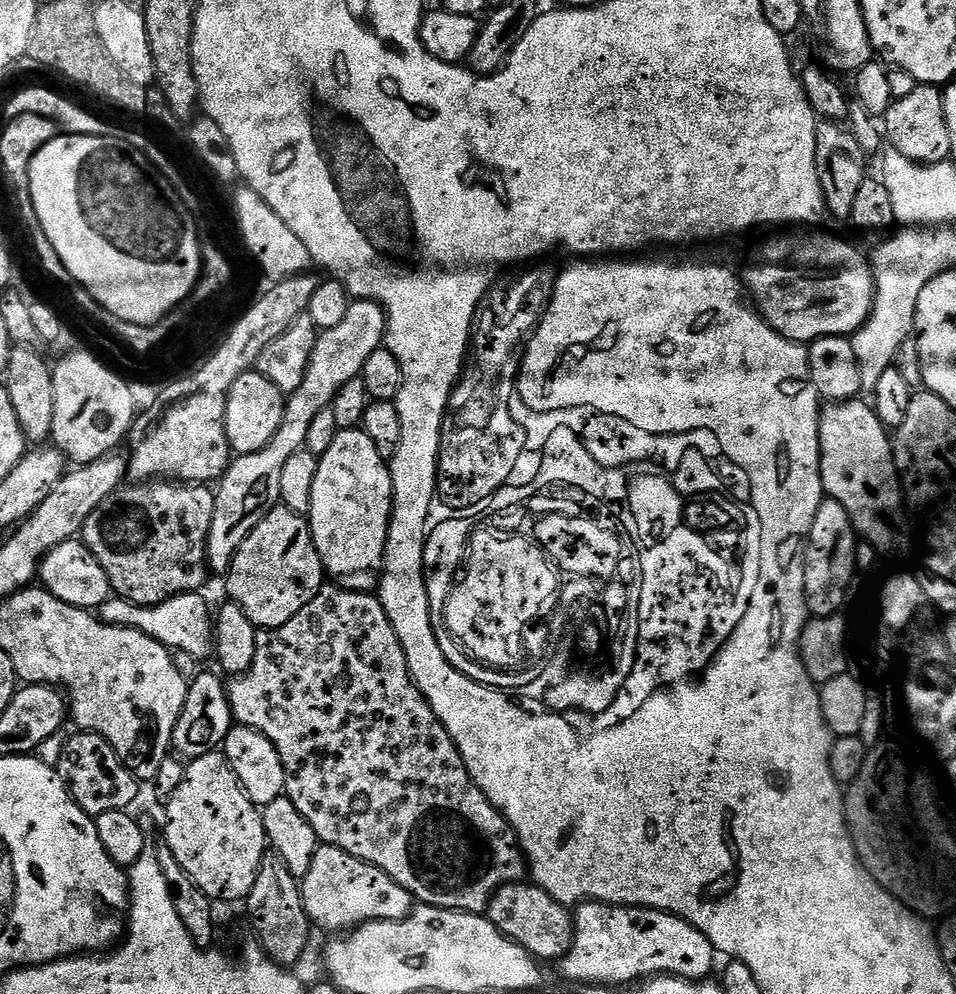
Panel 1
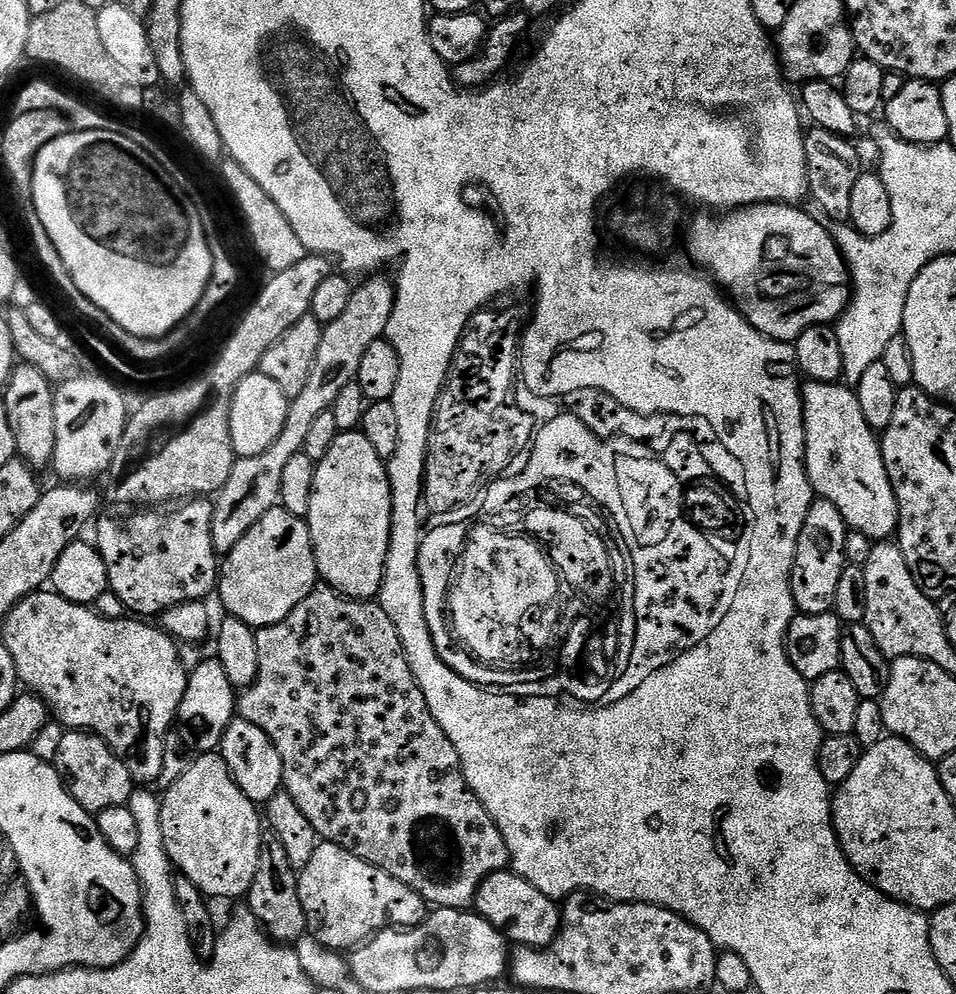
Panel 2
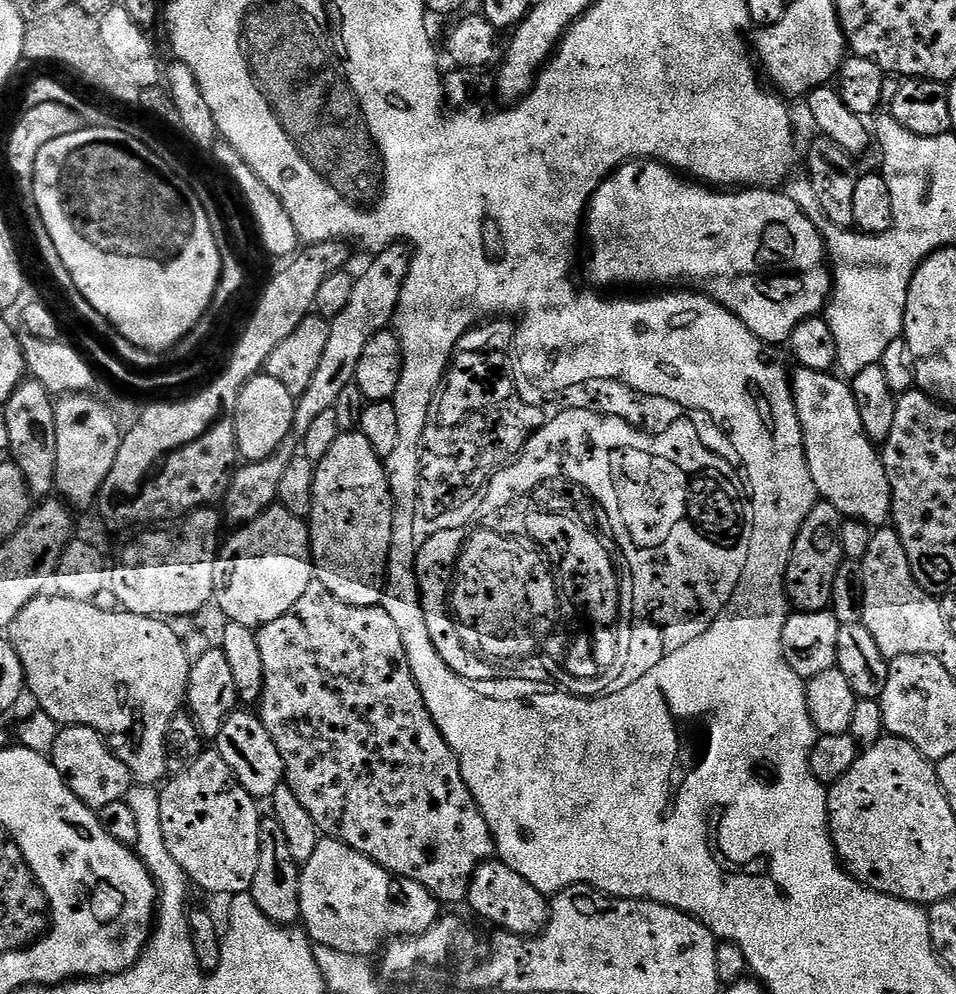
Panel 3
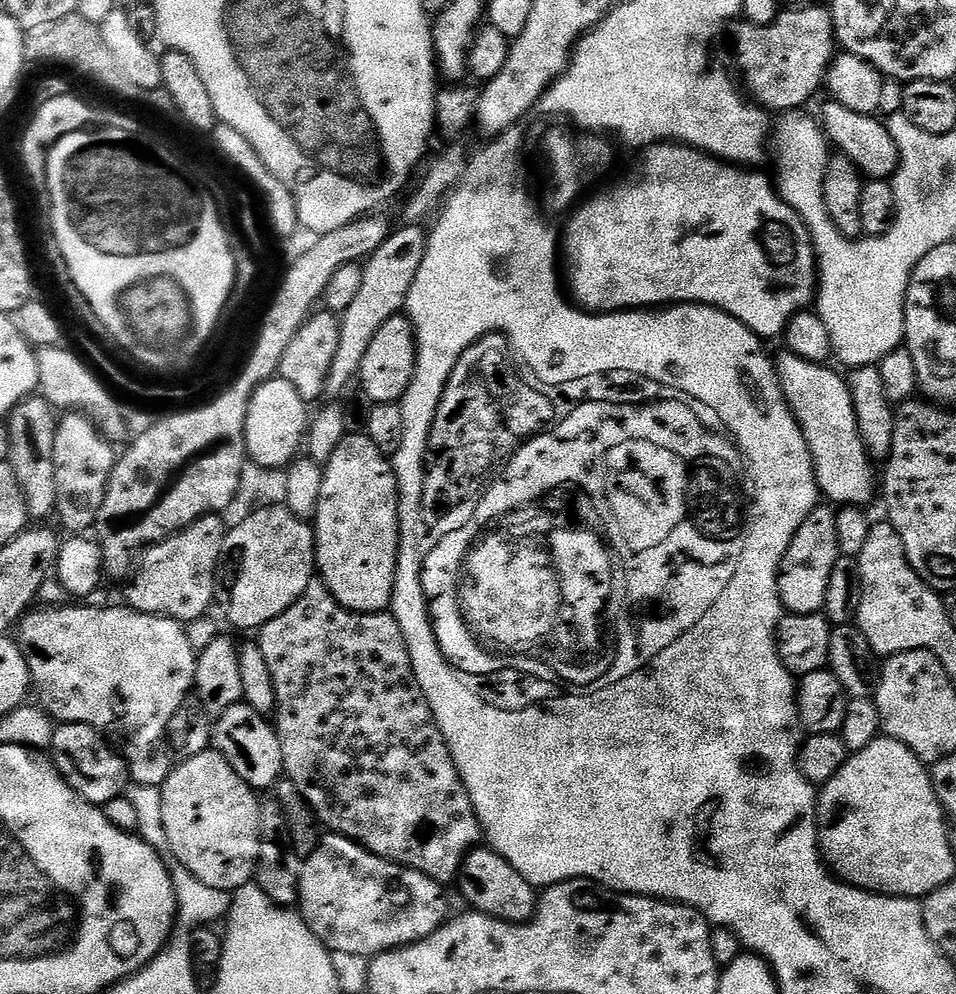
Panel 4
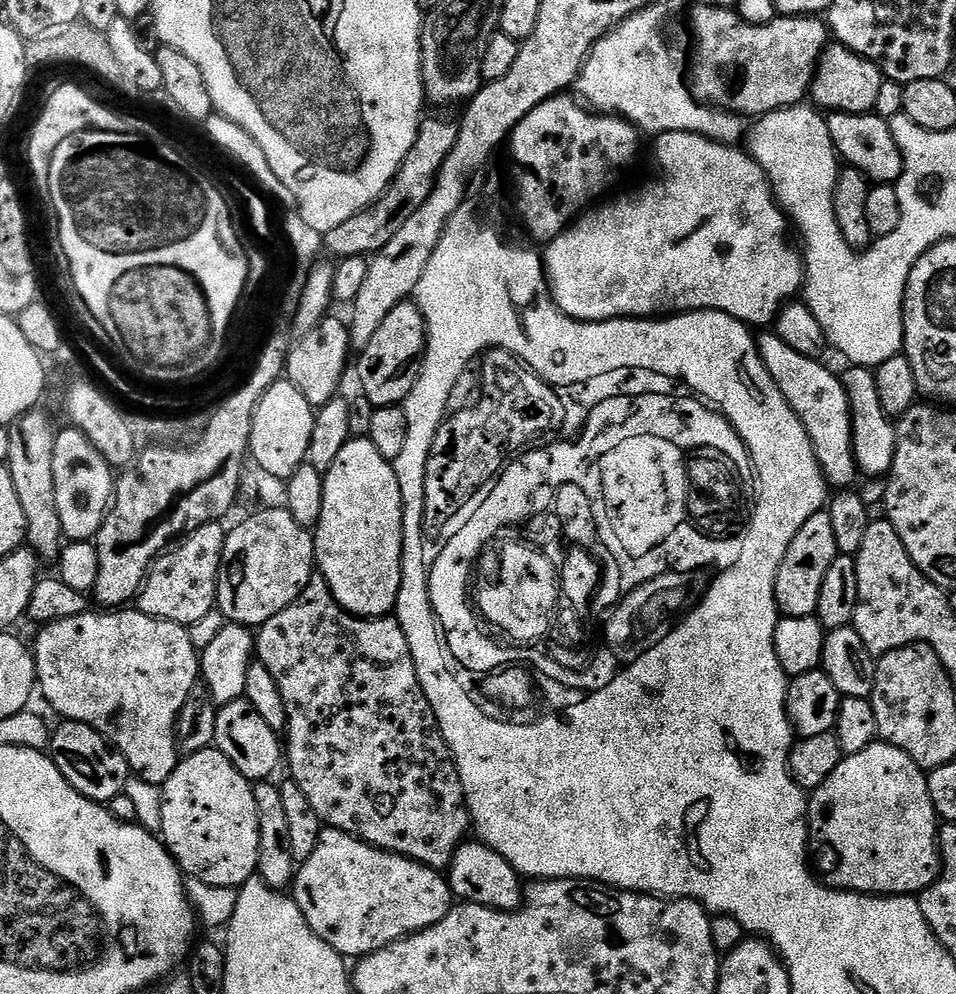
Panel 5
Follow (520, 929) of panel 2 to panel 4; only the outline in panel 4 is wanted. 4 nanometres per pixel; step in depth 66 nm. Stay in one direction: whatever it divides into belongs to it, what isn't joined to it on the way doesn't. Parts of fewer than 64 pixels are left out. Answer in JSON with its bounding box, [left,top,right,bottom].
[459,846,537,924]

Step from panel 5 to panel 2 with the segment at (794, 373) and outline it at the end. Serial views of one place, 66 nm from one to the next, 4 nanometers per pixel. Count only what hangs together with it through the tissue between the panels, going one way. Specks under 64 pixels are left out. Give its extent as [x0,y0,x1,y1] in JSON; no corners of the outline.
[802,380,898,542]

